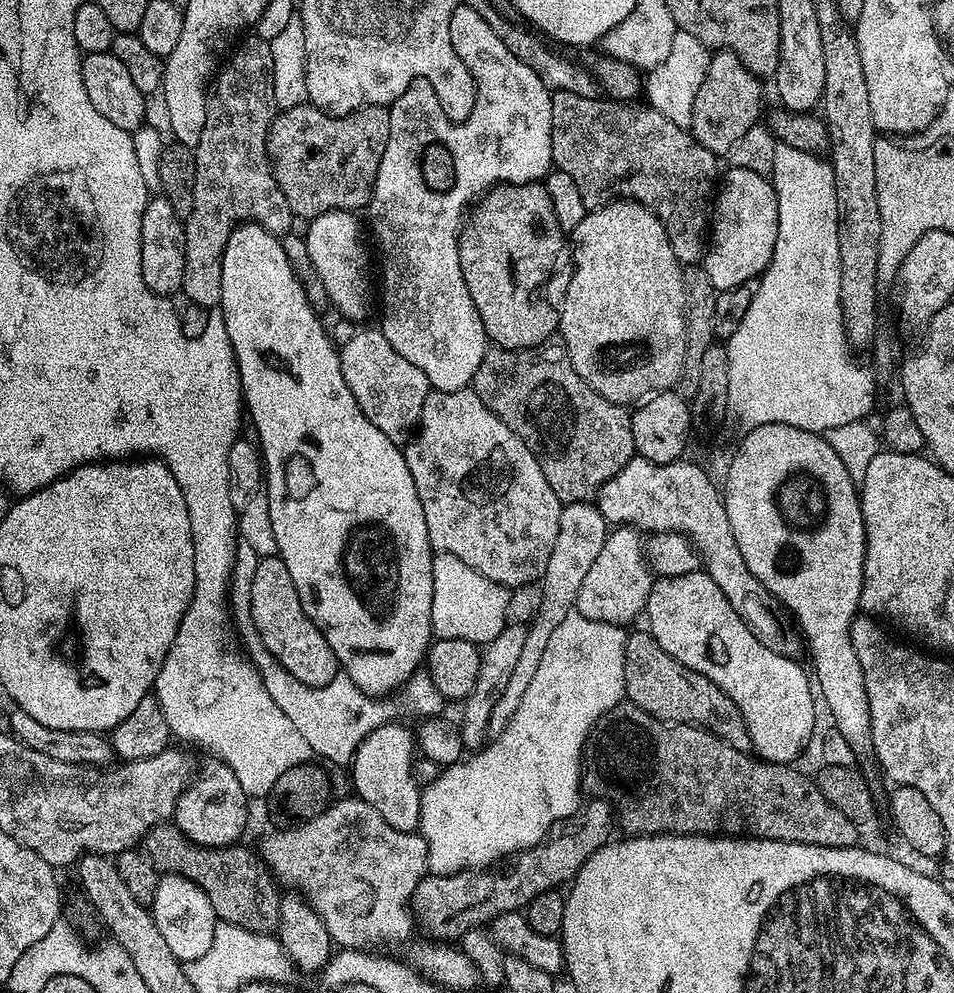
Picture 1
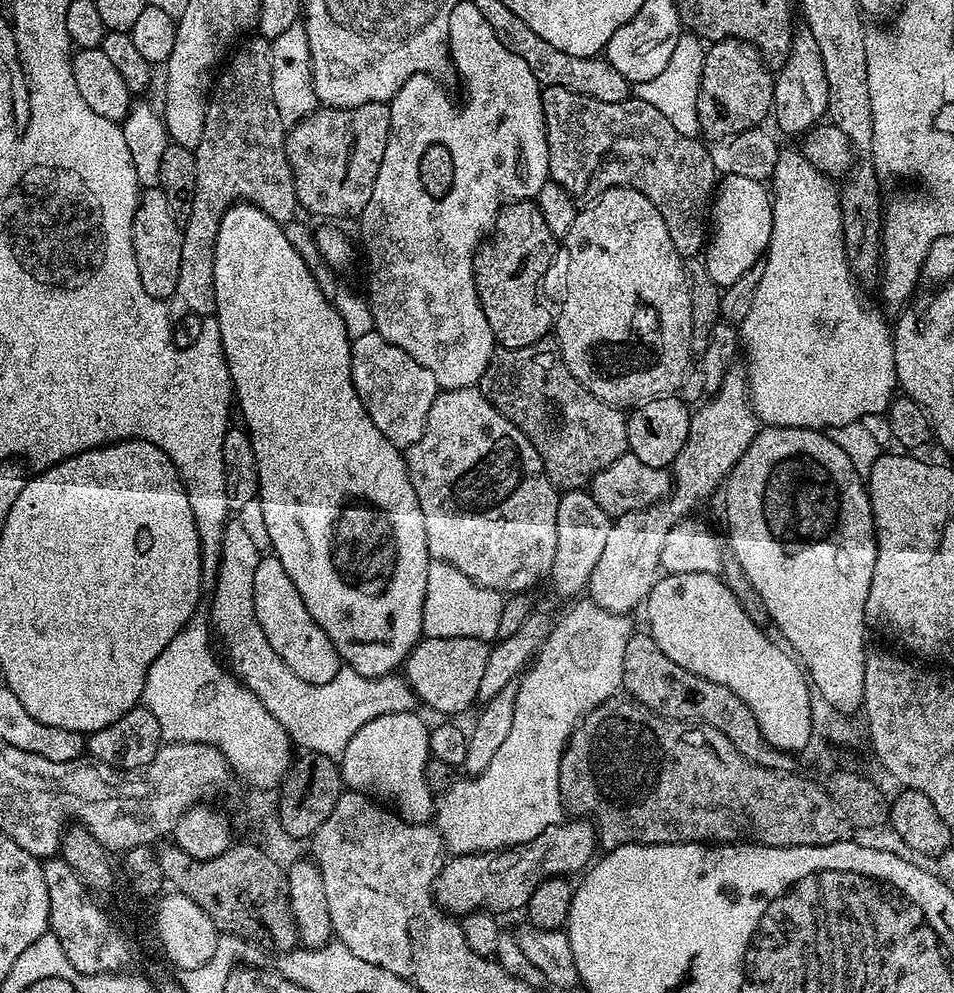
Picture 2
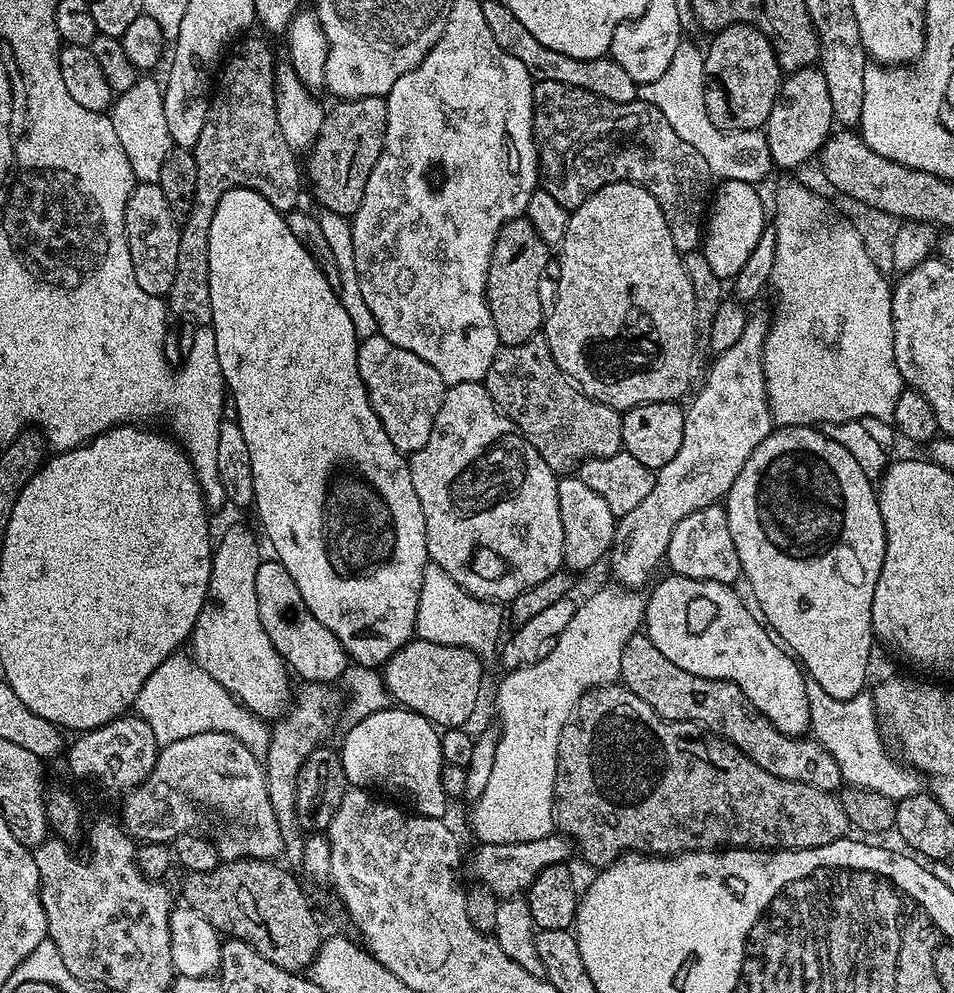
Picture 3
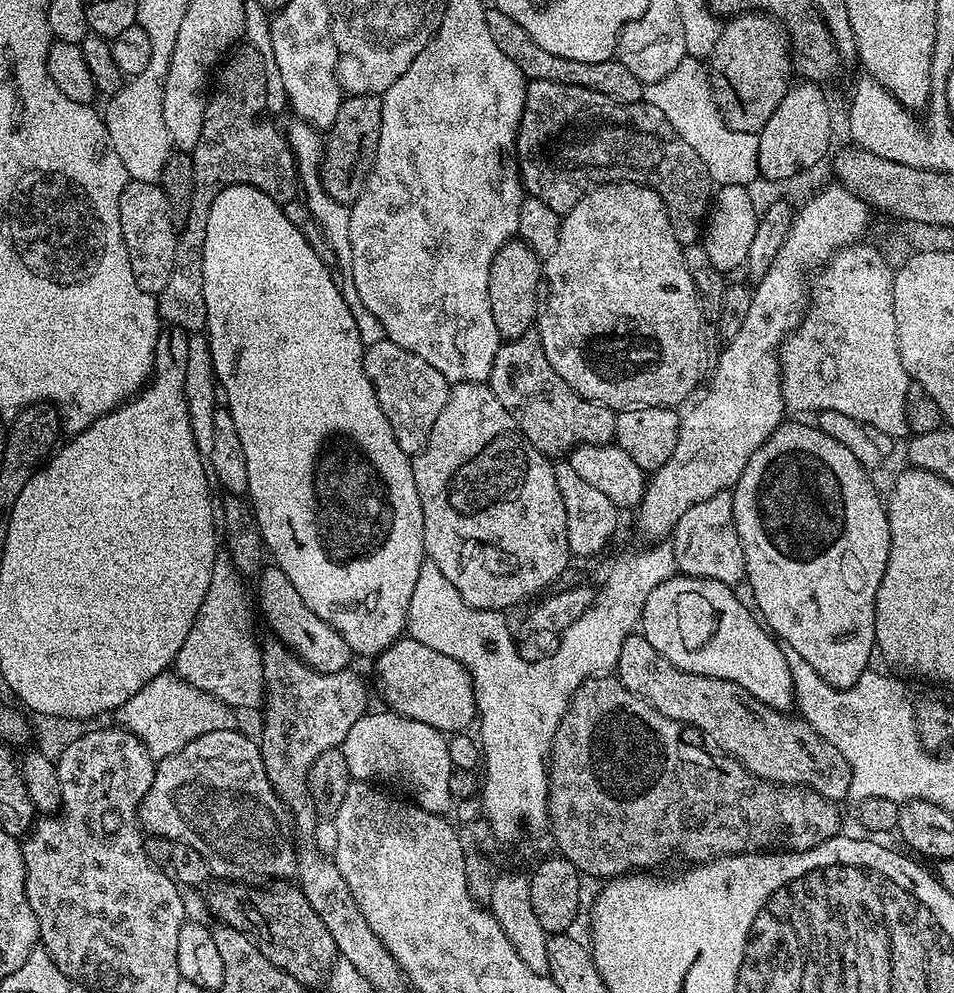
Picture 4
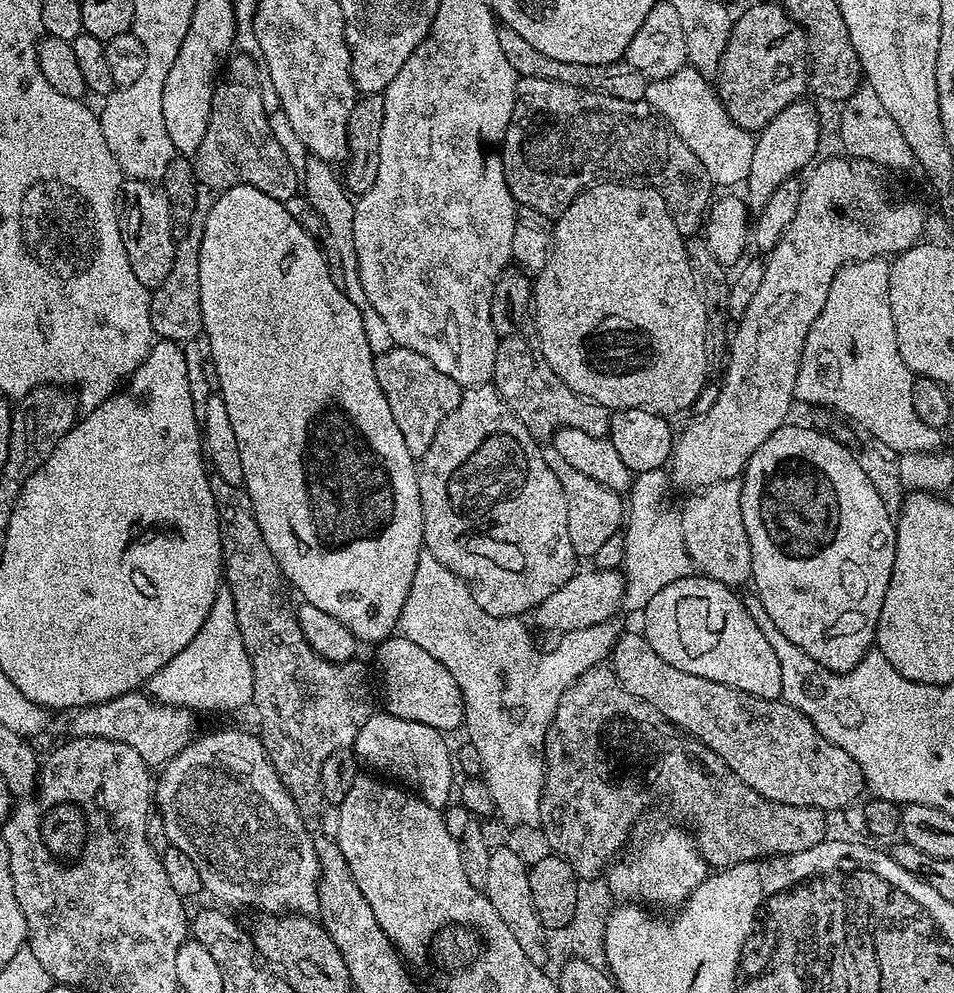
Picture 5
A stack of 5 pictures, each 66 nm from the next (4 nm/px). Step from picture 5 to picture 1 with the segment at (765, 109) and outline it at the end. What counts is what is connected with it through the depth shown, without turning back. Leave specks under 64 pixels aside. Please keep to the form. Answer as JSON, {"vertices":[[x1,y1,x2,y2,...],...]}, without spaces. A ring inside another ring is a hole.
{"vertices":[[713,51,706,78,702,86,698,86,698,94,694,94,690,129,693,138,716,157,727,157,746,132,761,123,760,103,764,100,764,92,760,84,761,77,753,74,734,53]]}

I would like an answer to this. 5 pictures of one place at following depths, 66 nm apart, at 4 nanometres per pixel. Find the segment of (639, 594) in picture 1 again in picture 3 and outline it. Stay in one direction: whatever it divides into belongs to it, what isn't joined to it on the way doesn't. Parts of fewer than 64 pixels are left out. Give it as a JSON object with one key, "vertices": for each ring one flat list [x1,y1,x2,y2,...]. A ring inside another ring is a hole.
{"vertices":[[749,315,746,330,742,330,738,342,734,342,730,350,721,352,715,357,716,361,713,362,700,393,693,398,692,405,687,405,684,413,682,446,678,446,678,454,674,454,674,458,670,458,670,462,666,462,666,466,662,466,655,473,656,481,650,494,646,494,646,498,642,498,642,502,638,502,634,510,617,519,610,553,612,572,616,575,617,585,633,590,644,586,640,584,646,583,648,575,667,557,670,534,674,534,674,526,678,526,678,522,682,522,686,514,701,512,706,506,721,503,727,497,730,486,734,486,734,478,742,474,746,458,750,458,750,454,754,454,756,447,772,432,774,421,768,405,768,391,764,377,764,343,769,323,767,315,765,317]]}

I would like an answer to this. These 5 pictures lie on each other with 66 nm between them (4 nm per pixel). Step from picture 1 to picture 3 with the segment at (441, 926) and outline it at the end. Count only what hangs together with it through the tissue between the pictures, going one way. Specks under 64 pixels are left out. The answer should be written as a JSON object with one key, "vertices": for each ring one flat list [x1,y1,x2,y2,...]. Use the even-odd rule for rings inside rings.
{"vertices":[[553,834,546,838,534,838,534,842,518,842,517,844,480,844,472,852,472,857,467,857,466,872,473,877,471,878,477,884,484,884,498,898,507,898,517,894,527,893,529,886,534,882,534,878,538,878,538,874,542,874,542,870,546,870,546,866,554,866,571,861,574,856,574,845,567,836,563,834]]}

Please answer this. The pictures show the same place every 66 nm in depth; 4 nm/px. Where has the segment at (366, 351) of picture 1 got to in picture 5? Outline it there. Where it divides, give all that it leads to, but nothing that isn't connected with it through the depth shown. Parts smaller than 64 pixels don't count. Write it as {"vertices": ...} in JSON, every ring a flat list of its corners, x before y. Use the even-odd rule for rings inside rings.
{"vertices":[[395,346,376,357,374,374,378,374,378,386,382,386,386,402,390,402,390,414,394,414,398,430,402,430,402,438,406,438,406,450,410,450,413,458,424,456,426,450,430,450,430,442,434,442,434,434,438,434,438,426,442,426,442,418,458,406,460,384,454,382,454,378,446,378,446,374,442,374,434,362,422,358,422,354]]}

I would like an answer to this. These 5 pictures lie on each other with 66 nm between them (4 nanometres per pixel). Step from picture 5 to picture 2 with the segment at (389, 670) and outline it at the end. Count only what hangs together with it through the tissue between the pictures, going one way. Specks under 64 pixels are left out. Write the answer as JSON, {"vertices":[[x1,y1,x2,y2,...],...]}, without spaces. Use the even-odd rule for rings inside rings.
{"vertices":[[423,637,402,666,404,678,422,704,442,714,458,714,479,699,490,652,489,643,482,639]]}

